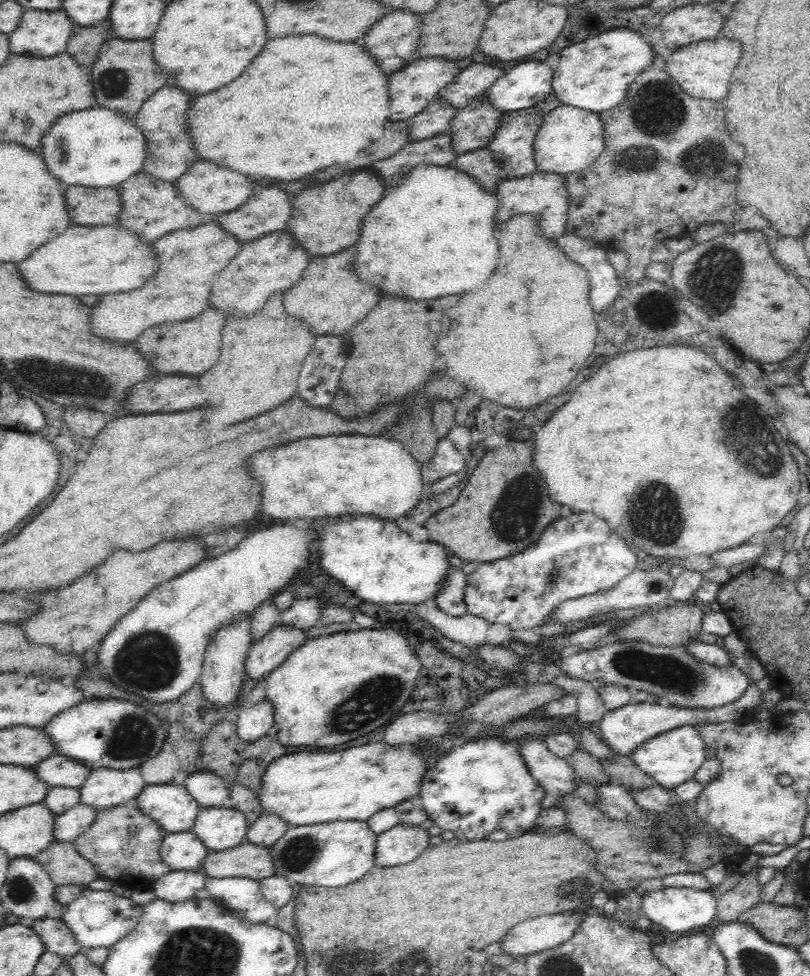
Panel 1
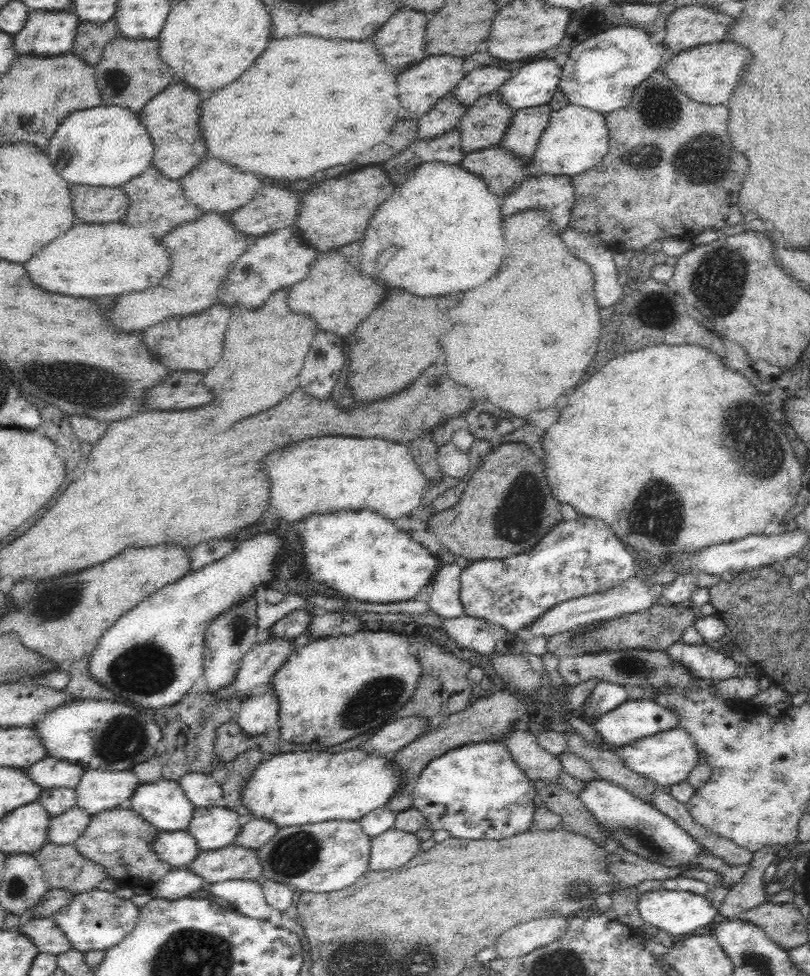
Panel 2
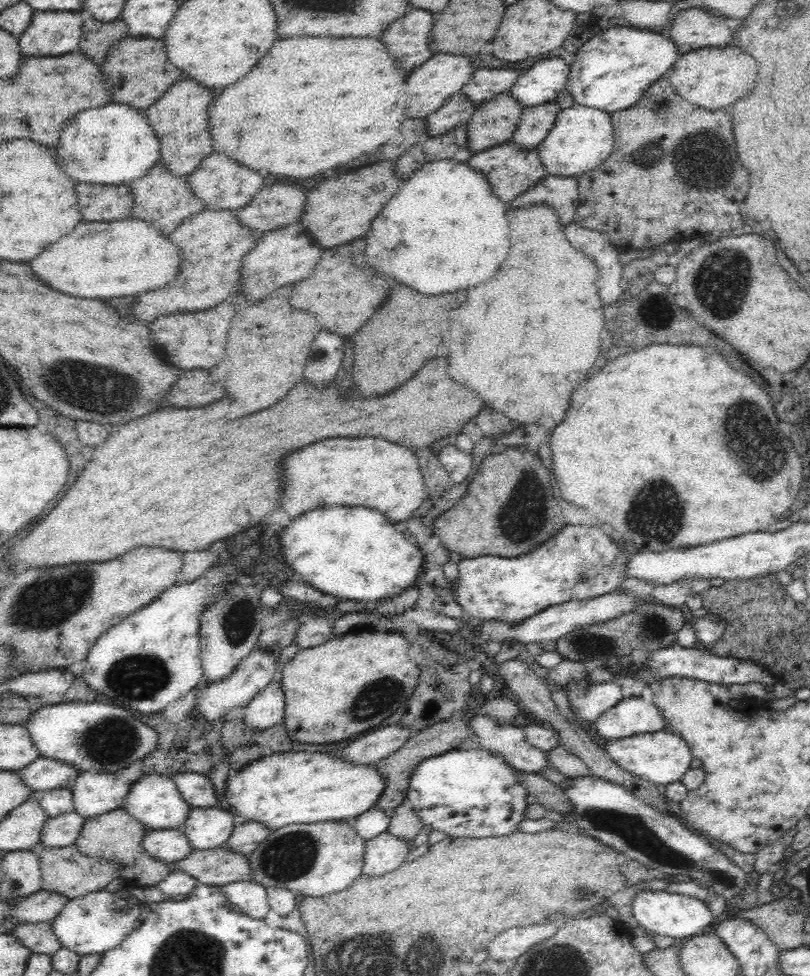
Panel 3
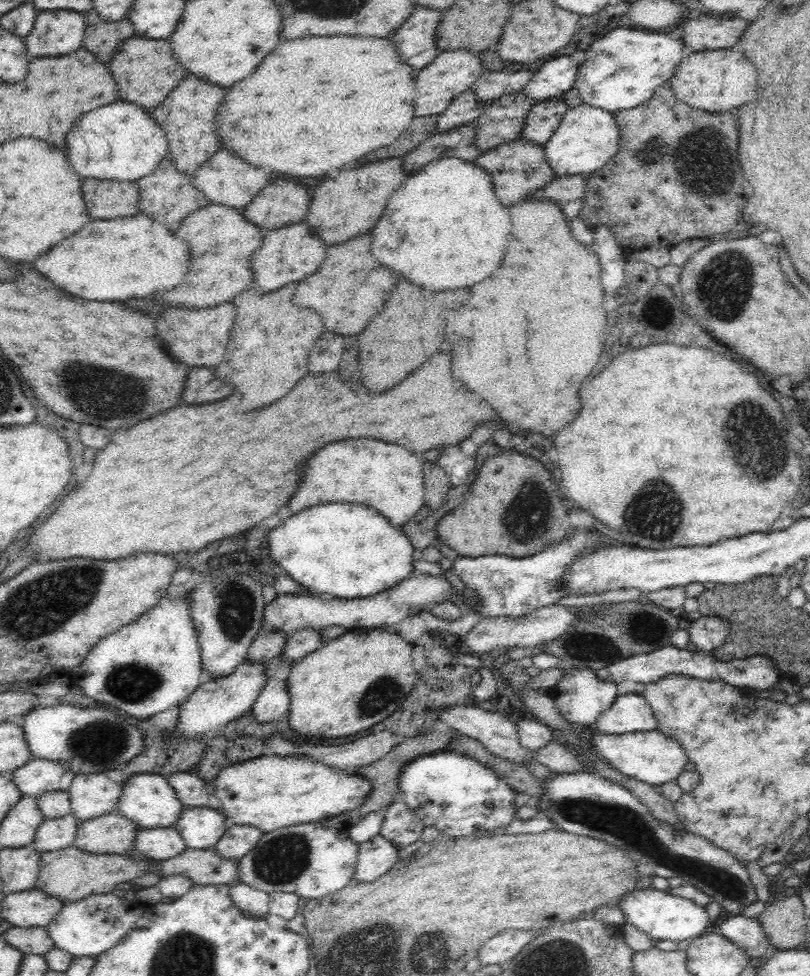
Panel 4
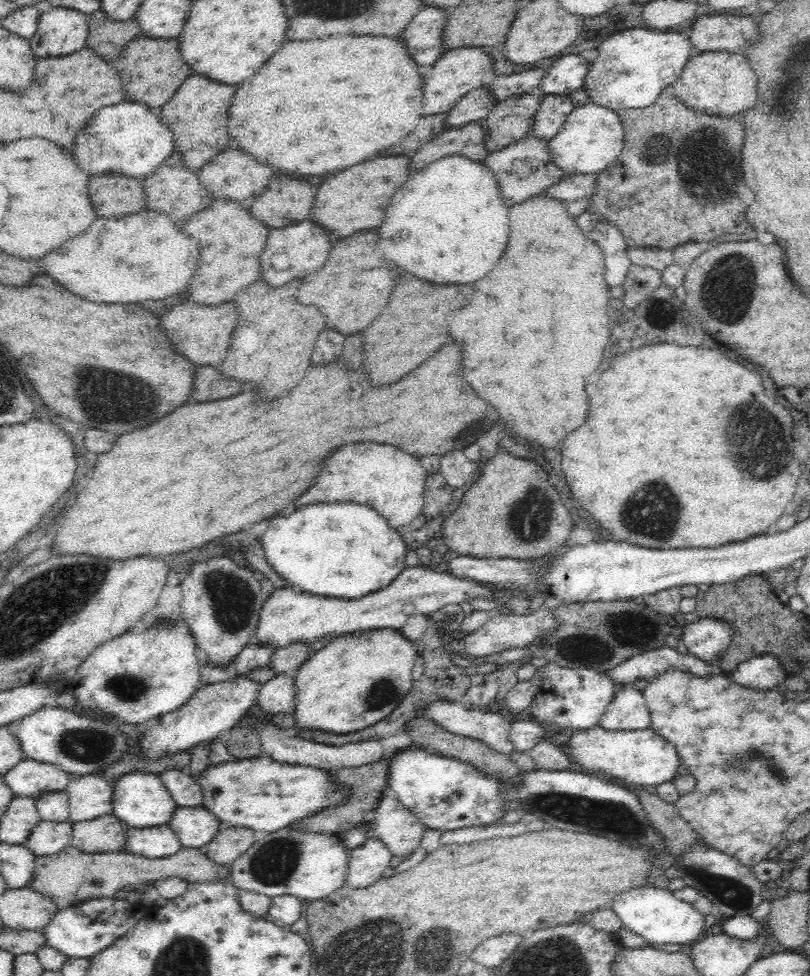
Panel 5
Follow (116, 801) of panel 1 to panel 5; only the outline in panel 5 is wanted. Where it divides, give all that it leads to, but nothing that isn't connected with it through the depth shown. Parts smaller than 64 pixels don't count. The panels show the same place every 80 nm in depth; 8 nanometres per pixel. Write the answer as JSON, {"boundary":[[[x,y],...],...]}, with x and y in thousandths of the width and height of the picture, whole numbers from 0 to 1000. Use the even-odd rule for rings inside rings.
{"boundary":[[[116,793],[106,794],[85,803],[81,813],[86,825],[86,842],[98,843],[136,835],[138,809],[140,805],[133,800]]]}

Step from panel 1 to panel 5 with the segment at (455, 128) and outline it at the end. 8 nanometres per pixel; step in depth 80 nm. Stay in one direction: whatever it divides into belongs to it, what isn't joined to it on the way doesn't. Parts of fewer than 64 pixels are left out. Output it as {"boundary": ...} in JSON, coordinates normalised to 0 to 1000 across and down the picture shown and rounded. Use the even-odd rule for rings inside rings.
{"boundary":[[[657,96],[632,97],[622,105],[615,103],[596,125],[601,132],[601,153],[609,157],[651,140],[668,103]]]}

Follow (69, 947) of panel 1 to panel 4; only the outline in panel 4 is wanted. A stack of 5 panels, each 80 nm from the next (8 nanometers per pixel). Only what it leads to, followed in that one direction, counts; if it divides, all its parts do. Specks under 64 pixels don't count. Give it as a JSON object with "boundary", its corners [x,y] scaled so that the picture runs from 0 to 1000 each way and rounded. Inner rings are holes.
{"boundary":[[[12,950],[1,958],[7,967],[27,977],[46,977],[52,980],[57,973],[67,970],[64,962],[59,960],[52,950]]]}

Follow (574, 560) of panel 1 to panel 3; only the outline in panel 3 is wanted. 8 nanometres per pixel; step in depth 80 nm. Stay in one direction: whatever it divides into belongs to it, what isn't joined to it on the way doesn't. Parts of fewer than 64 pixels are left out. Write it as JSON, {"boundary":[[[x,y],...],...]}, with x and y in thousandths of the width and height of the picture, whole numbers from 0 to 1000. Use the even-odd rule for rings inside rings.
{"boundary":[[[699,538],[681,549],[674,557],[667,557],[659,566],[638,571],[590,570],[570,571],[563,578],[565,618],[577,632],[585,636],[617,634],[622,637],[644,637],[679,621],[705,615],[723,615],[748,608],[756,608],[770,595],[773,569],[767,559],[760,559],[741,541],[733,538]]]}

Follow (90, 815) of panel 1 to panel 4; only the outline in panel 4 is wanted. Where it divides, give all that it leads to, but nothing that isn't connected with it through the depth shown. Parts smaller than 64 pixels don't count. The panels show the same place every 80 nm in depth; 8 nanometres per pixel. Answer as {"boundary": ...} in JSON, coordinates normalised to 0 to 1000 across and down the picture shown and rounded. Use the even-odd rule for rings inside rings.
{"boundary":[[[86,835],[73,839],[54,839],[44,848],[40,865],[47,875],[68,873],[86,868],[94,855],[94,837]]]}

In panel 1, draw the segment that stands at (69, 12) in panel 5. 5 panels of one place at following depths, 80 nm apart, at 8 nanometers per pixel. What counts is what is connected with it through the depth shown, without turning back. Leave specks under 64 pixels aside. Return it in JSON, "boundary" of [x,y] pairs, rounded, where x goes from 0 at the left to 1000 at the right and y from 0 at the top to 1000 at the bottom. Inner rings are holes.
{"boundary":[[[33,9],[21,27],[10,37],[15,55],[64,59],[83,51],[93,25],[79,10]]]}

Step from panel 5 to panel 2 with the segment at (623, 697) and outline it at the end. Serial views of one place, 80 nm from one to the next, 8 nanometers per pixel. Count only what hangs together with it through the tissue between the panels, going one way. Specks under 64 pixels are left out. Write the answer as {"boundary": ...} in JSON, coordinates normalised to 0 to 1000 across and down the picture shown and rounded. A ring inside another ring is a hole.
{"boundary":[[[774,716],[765,723],[758,725],[754,730],[741,734],[731,739],[731,744],[738,751],[740,757],[746,764],[756,764],[757,766],[768,765],[779,762],[781,759],[806,754],[812,750],[821,750],[833,746],[838,738],[823,725],[817,724],[807,717],[799,716]]]}

